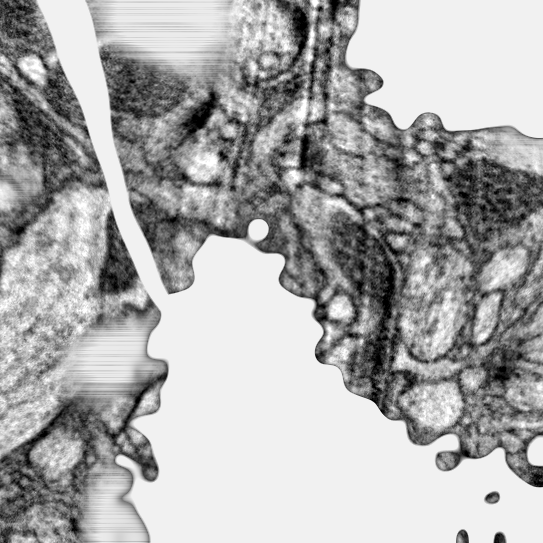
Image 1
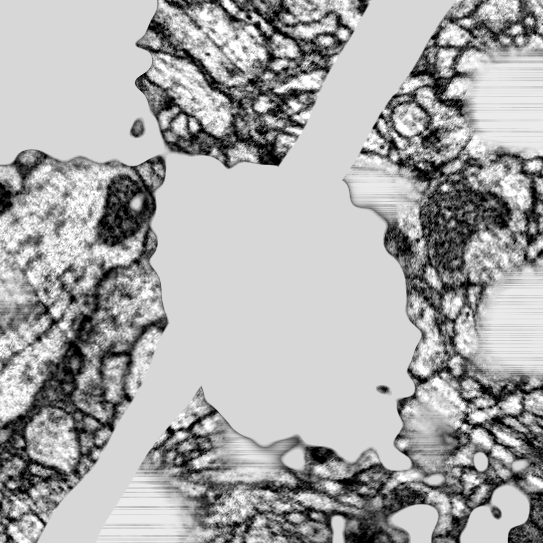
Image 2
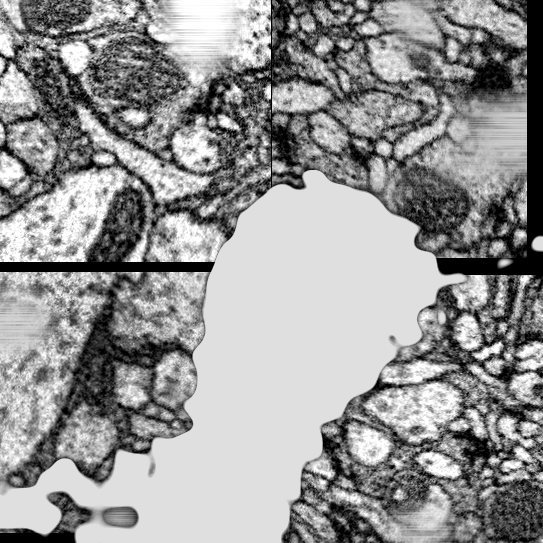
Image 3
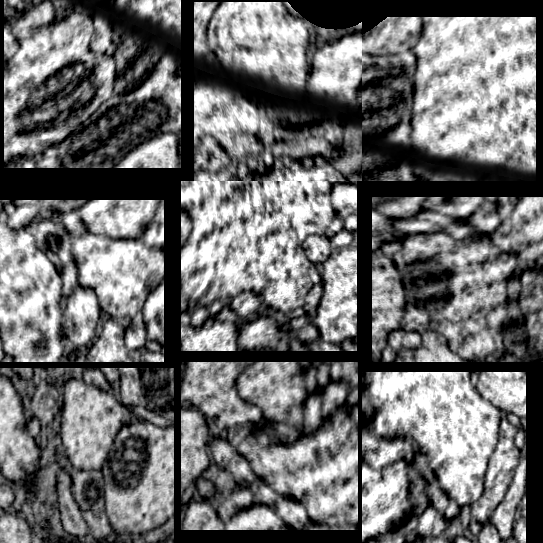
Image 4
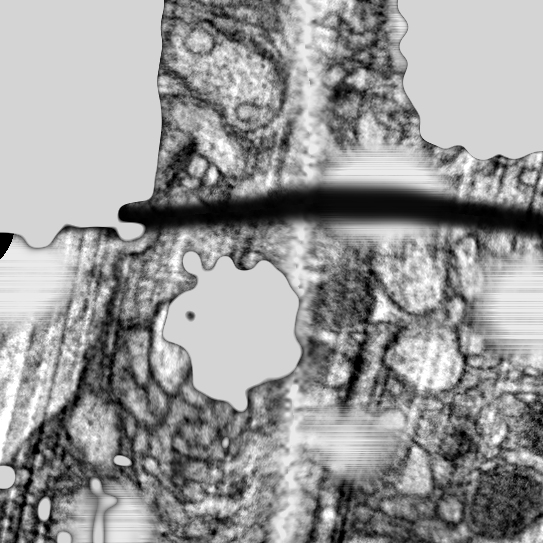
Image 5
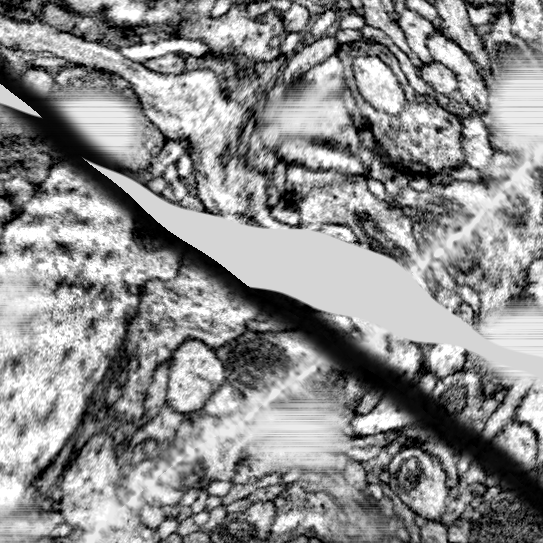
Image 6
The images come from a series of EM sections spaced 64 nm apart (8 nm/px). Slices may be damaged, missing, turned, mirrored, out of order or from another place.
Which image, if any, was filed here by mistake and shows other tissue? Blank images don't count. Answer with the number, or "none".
4

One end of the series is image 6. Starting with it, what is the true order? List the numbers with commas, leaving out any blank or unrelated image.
6, 2, 5, 1, 3

